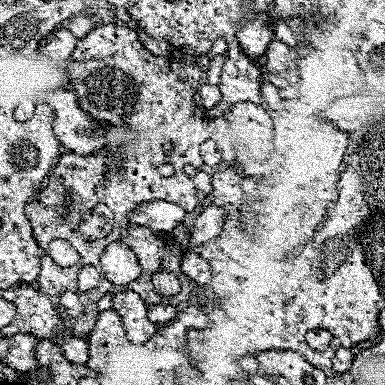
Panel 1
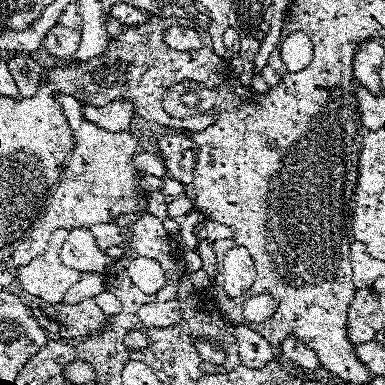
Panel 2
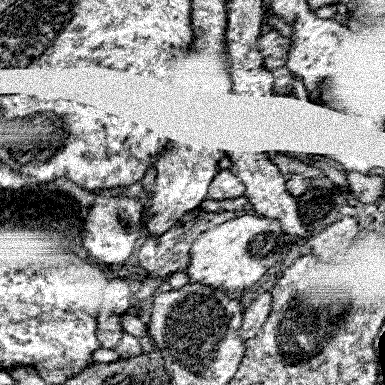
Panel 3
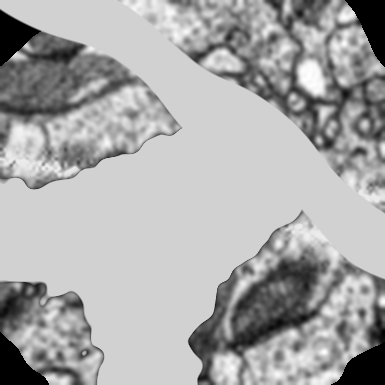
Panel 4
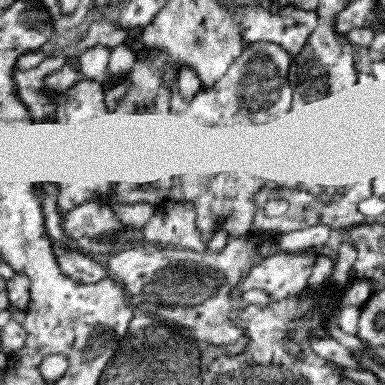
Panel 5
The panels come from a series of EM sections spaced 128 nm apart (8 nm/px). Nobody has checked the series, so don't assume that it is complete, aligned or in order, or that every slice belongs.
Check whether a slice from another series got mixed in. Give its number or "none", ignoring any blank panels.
3

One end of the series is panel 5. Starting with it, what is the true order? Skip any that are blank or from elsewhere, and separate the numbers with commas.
5, 1, 4, 2

